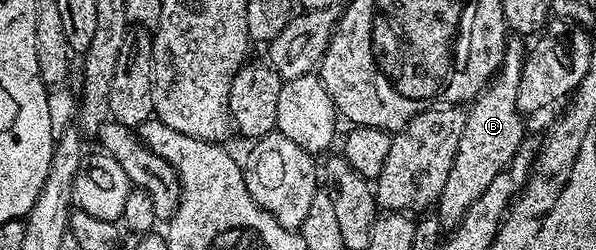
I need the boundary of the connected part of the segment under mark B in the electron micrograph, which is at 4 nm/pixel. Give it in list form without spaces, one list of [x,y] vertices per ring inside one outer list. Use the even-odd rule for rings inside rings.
[[[509,42],[505,46],[504,56],[496,75],[488,82],[487,87],[471,100],[470,106],[467,108],[468,116],[466,125],[462,129],[462,141],[458,141],[458,153],[454,153],[454,165],[450,165],[450,177],[446,177],[446,185],[442,185],[442,193],[438,200],[438,214],[440,222],[445,228],[451,229],[458,226],[466,209],[470,209],[470,205],[474,205],[474,201],[478,201],[478,197],[482,197],[482,193],[486,193],[490,181],[494,181],[494,177],[498,177],[498,173],[502,173],[502,169],[508,167],[518,153],[520,144],[525,142],[524,122],[526,119],[518,109],[518,81],[522,81],[522,65],[525,54],[525,44]]]

